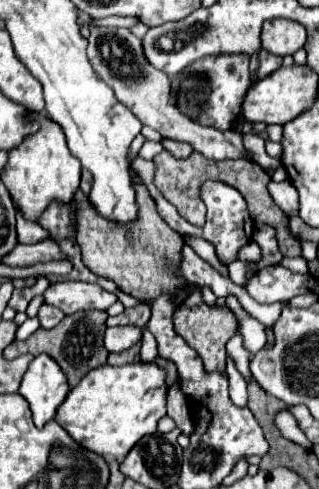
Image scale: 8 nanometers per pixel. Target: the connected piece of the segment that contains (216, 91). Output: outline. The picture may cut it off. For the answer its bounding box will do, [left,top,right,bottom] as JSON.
[188,54,250,130]

